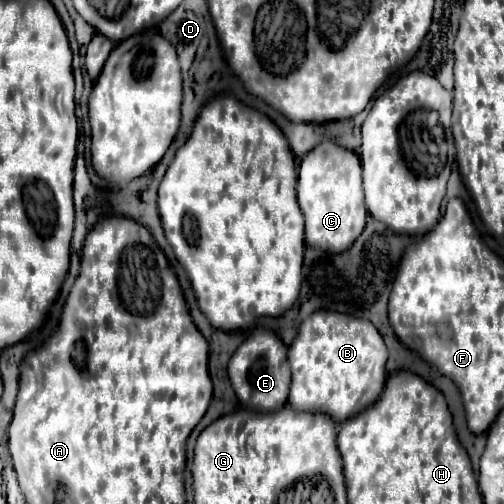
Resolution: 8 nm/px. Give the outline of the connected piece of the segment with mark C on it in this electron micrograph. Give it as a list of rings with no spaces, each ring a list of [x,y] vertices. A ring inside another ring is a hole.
[[[322,142],[308,152],[298,170],[298,204],[306,218],[306,244],[330,254],[348,250],[366,226],[362,168],[354,152],[334,142]]]

